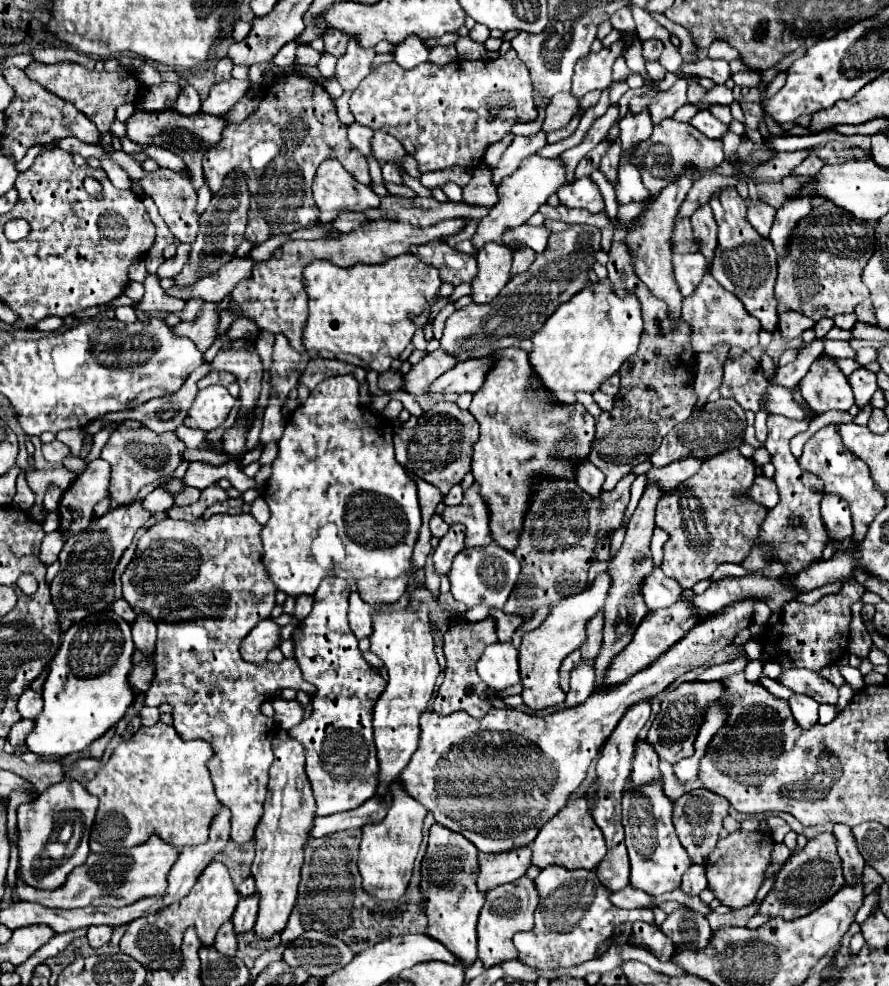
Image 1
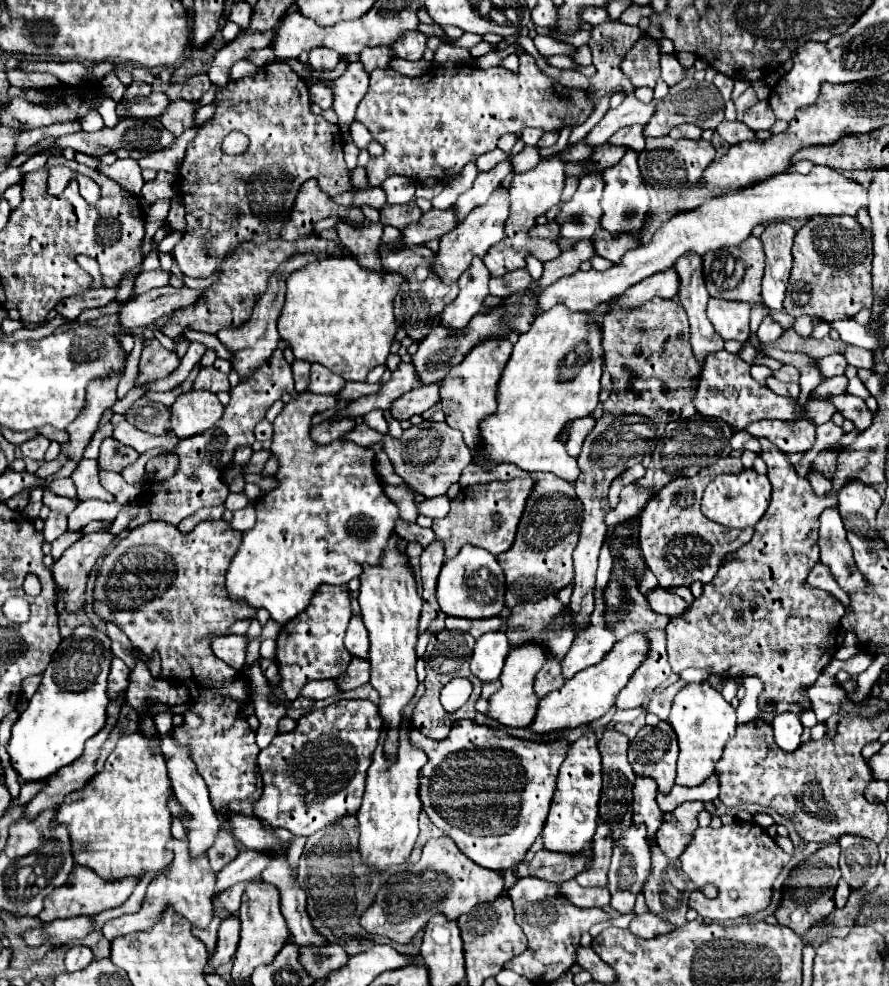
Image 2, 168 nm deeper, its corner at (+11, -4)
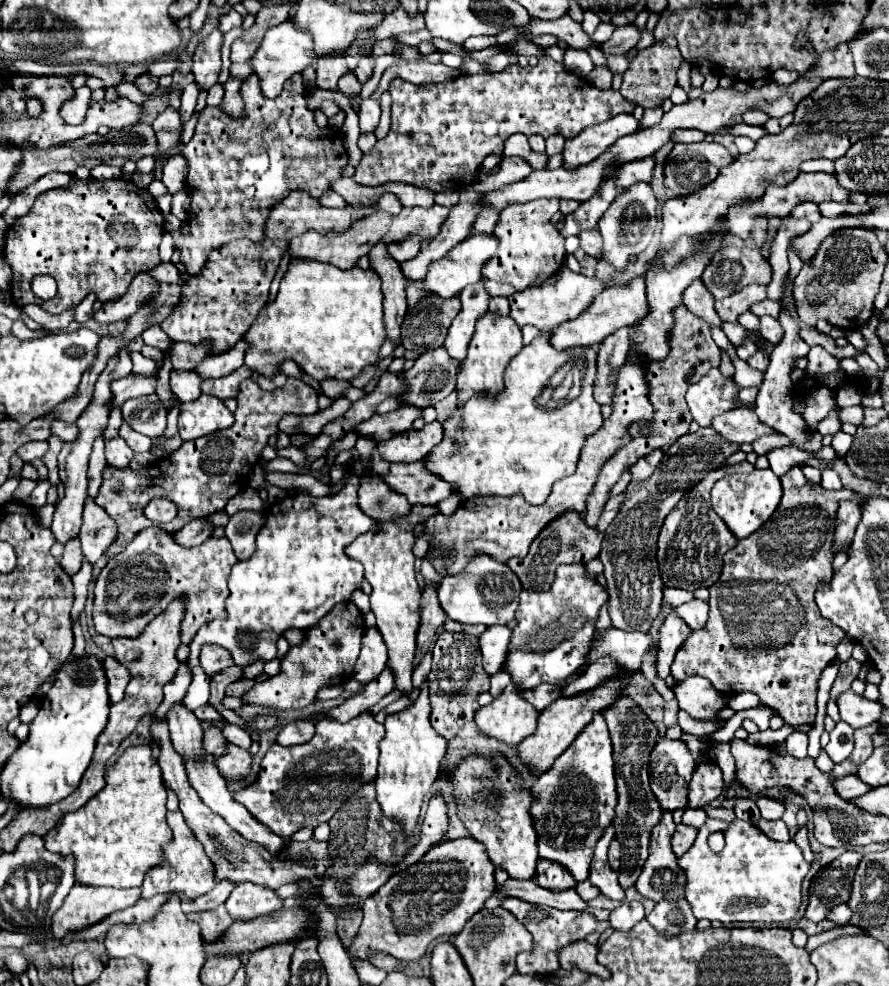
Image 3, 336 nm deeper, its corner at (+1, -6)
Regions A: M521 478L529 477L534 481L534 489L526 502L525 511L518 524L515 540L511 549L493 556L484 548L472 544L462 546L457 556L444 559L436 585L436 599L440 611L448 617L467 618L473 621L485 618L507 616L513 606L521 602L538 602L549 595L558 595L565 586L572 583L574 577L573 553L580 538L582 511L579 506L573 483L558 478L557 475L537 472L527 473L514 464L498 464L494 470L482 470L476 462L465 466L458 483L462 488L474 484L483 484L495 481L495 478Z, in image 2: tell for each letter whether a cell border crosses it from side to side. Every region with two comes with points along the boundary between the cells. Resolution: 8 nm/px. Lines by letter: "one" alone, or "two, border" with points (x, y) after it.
A: two, border (496, 556), (495, 558), (505, 576), (503, 615)

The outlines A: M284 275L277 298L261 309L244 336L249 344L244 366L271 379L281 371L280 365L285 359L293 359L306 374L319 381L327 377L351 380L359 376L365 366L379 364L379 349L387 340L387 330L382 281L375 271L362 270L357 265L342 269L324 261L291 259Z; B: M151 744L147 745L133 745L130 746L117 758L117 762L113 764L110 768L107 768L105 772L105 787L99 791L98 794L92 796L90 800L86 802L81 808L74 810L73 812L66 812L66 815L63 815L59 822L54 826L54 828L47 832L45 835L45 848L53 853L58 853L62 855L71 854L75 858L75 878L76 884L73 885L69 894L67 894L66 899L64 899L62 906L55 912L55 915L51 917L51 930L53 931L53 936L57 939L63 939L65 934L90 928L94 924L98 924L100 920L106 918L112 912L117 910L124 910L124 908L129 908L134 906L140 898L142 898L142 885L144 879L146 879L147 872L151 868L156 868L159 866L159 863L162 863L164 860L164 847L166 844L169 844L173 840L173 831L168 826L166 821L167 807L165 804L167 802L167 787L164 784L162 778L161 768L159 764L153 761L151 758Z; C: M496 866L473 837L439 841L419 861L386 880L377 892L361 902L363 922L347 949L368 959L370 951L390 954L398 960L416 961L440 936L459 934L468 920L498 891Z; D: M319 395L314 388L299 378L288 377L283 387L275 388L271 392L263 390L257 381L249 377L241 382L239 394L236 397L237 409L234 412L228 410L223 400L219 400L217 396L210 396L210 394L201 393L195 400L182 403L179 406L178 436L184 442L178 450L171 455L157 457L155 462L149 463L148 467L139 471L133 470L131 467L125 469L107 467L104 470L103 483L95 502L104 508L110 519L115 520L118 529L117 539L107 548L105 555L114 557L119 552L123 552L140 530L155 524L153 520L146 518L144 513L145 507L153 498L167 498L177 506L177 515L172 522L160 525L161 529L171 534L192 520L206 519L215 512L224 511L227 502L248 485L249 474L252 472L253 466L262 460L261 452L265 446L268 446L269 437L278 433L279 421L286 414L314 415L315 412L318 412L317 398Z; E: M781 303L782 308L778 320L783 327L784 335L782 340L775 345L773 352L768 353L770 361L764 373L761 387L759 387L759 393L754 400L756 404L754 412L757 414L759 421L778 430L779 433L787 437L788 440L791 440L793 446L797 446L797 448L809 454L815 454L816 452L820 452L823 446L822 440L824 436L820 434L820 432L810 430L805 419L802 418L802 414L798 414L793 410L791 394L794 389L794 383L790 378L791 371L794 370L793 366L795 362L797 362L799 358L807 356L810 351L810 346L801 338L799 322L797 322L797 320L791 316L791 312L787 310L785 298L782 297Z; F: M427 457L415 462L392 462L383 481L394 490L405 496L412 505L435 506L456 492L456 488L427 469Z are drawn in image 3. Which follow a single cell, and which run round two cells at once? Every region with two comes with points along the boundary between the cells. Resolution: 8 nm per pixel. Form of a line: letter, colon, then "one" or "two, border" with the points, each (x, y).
A: one
B: two, border (76, 882), (116, 888), (141, 887)
C: one
D: two, border (234, 412), (233, 422), (228, 427), (184, 441)
E: one
F: one

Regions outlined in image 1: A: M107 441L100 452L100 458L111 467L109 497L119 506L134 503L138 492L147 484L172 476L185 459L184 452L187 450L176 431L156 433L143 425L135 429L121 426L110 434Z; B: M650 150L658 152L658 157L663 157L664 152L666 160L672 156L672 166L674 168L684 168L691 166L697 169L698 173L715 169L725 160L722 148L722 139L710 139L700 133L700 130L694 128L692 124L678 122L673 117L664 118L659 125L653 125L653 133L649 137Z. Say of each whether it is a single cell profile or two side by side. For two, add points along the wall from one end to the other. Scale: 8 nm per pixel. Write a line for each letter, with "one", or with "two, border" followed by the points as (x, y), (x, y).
A: one
B: one

